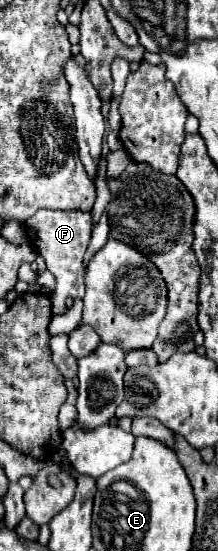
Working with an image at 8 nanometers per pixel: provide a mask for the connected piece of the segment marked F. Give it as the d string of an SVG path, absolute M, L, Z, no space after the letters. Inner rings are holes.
M38 211L26 221L26 237L28 243L38 251L38 255L46 261L48 271L56 277L56 289L52 293L52 313L62 315L66 309L66 299L84 297L84 251L88 247L92 233L90 213L82 211Z

